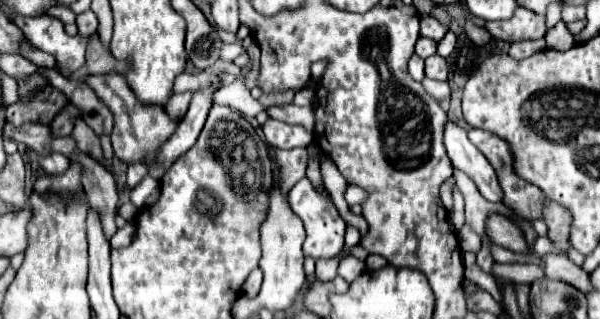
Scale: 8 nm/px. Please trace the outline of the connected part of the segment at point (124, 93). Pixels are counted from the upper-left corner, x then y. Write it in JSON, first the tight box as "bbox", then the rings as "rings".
{"bbox":[85,74,177,170],"rings":[[[91,74],[85,78],[87,84],[91,84],[91,88],[95,88],[95,94],[99,96],[99,100],[103,100],[103,104],[107,104],[107,108],[111,108],[113,120],[115,120],[115,128],[111,134],[111,142],[113,142],[113,152],[115,156],[123,162],[123,164],[145,164],[147,170],[159,164],[159,148],[163,146],[165,140],[169,140],[173,136],[173,132],[177,130],[177,122],[173,122],[165,108],[155,108],[155,104],[139,104],[139,100],[135,100],[135,94],[131,92],[127,80],[123,80],[123,76],[119,74]]]}

